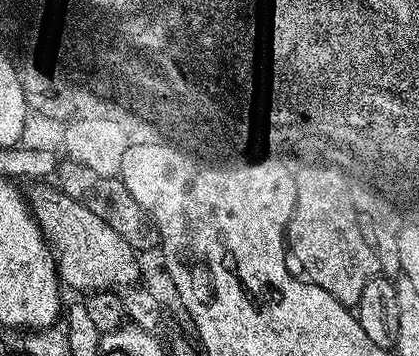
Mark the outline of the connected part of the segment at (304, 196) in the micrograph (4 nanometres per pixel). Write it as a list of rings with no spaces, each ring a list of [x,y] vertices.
[[[331,166],[303,167],[298,169],[295,177],[297,202],[287,224],[287,268],[294,276],[321,286],[321,290],[329,290],[337,302],[358,305],[365,286],[369,286],[371,279],[381,272],[376,249],[364,229],[363,232],[359,229],[361,220],[357,215],[356,201],[344,173]]]

